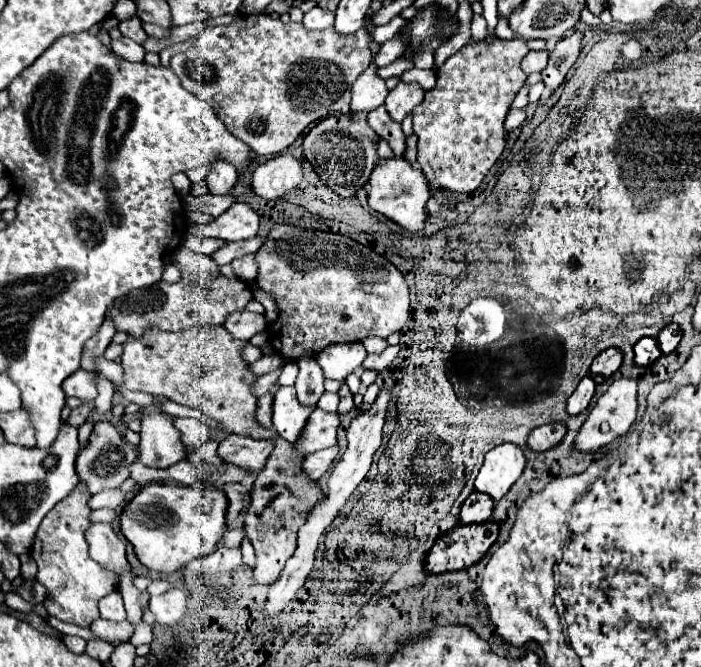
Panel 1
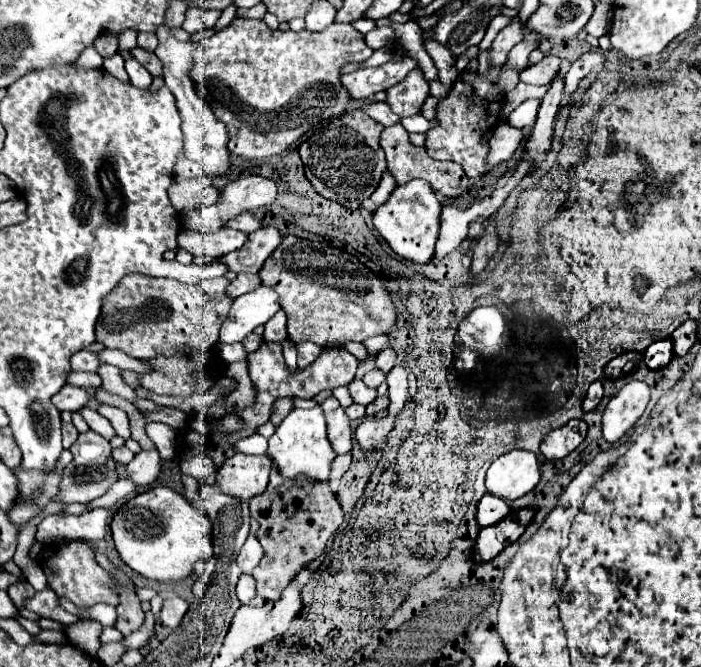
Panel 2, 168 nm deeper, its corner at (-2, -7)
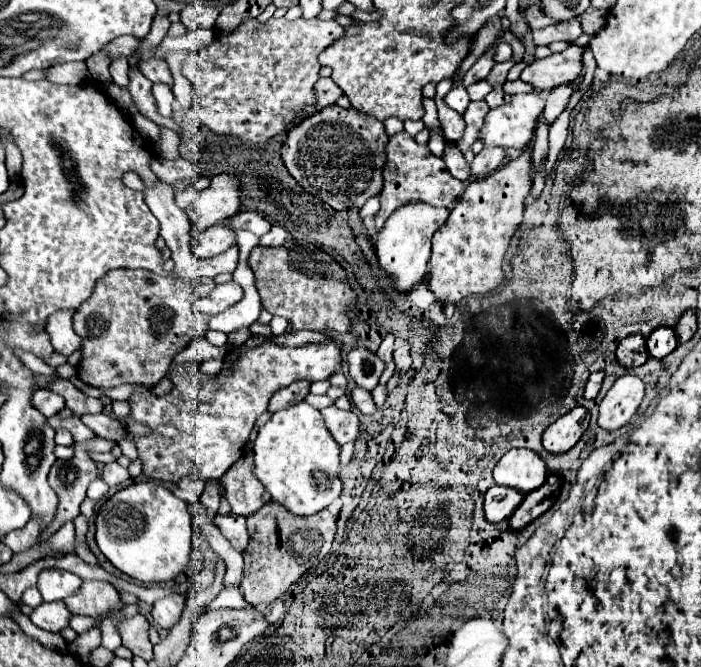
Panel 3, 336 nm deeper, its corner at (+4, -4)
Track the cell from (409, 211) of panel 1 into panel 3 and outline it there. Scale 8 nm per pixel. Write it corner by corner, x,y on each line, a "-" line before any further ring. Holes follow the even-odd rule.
405,203
395,209
385,221
383,229
377,233
375,249
379,257
379,265
385,273
389,273
395,281
397,291
409,291
415,285
415,279
423,279
427,275
427,261
431,255
431,237
445,223
449,209
433,207
429,203

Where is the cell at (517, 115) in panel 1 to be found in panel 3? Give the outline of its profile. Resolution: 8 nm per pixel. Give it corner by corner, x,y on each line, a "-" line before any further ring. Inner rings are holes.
485,147
479,155
475,155
475,159
471,163
471,175
487,177
495,169
501,167
503,159
505,159
505,149
501,149
501,147

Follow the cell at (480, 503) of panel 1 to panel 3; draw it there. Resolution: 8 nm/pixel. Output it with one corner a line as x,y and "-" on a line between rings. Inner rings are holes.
493,485
485,491
485,503
483,503
483,511
485,511
485,519
489,523
499,523
511,517
513,509
523,501
523,493
515,491
515,489
507,489
507,487
499,487

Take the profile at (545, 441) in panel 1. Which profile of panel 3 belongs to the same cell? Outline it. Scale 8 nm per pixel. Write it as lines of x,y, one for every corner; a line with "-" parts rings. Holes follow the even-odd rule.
575,407
567,415
559,417
553,425
549,425
543,433
543,447
549,453
565,453
569,451
585,433
589,425
589,413
585,407

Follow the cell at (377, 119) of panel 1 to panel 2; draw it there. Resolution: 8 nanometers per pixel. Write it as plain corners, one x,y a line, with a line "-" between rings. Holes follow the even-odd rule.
395,124
395,126
389,126
389,128
383,130
381,148
385,150
385,156
387,156
387,170
395,176
397,186
407,184
413,178
423,178
433,188
433,192
437,192
437,194
441,194
445,198
459,198
463,192
467,192
471,188
471,182
469,182
469,178
465,176
465,172
463,172
463,168
459,164
455,164
455,162
439,162
439,160
429,158
425,148
413,146
409,142
409,132
401,124

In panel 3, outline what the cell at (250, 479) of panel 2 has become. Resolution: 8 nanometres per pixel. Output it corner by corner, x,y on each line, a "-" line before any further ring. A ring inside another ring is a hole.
245,453
241,459
237,459
221,477
221,483
225,485
225,499
229,501
235,515
247,517
249,513
255,513
263,505
263,493
261,481
257,481
253,473
253,453

